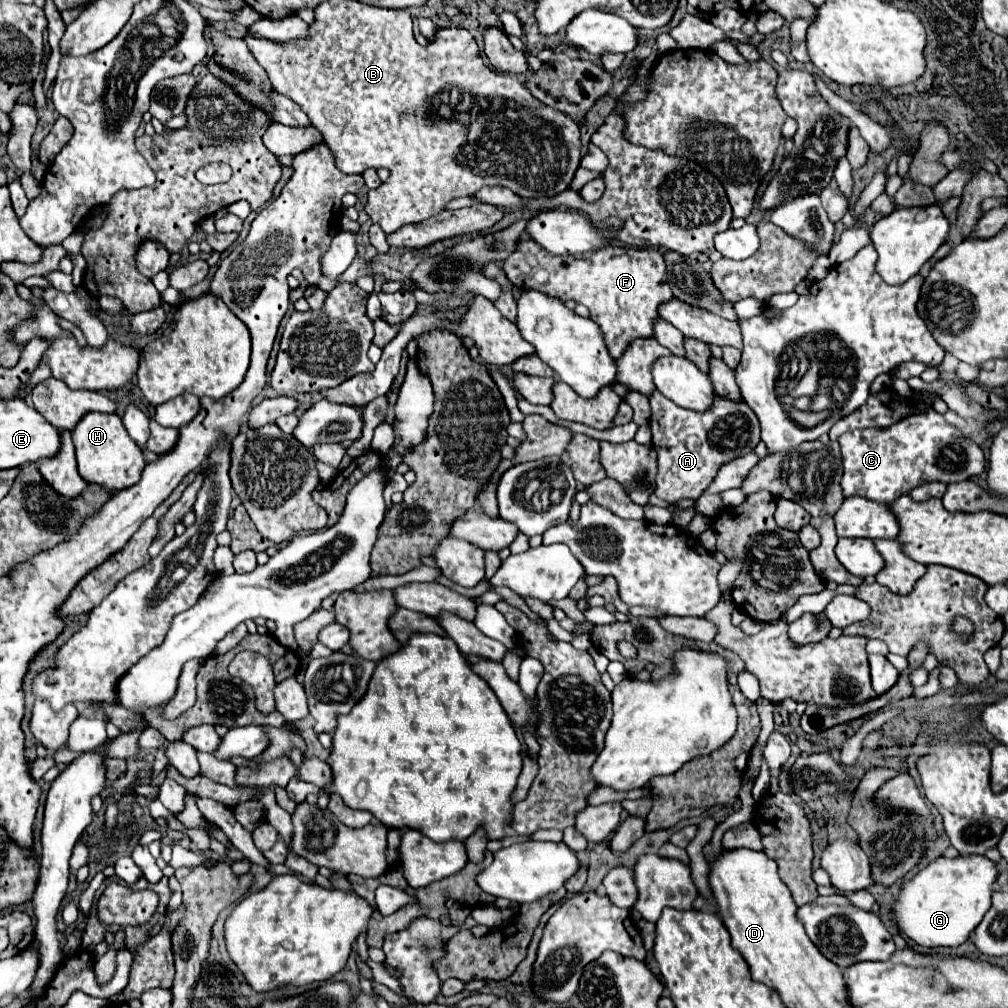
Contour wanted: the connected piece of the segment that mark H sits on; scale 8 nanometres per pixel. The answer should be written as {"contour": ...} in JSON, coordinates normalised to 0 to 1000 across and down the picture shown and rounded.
{"contour":[[[86,410],[86,414],[82,414],[72,428],[72,439],[78,471],[86,479],[96,479],[108,489],[116,489],[134,481],[146,461],[146,457],[142,457],[142,449],[138,449],[138,443],[134,438],[130,438],[126,426],[122,426],[120,414],[114,410]]]}

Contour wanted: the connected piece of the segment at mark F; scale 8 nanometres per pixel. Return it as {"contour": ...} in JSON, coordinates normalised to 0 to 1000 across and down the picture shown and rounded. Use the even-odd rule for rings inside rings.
{"contour":[[[515,239],[513,249],[501,259],[503,277],[523,289],[533,287],[557,299],[570,299],[586,309],[586,316],[598,326],[605,352],[612,356],[630,336],[648,334],[654,303],[668,297],[660,257],[652,247],[606,245],[572,253],[547,253],[531,239]]]}

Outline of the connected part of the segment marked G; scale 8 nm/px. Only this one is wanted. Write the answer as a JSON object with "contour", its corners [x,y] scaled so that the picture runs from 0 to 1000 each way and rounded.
{"contour":[[[961,848],[947,852],[932,850],[924,854],[920,860],[916,860],[912,866],[908,866],[904,872],[896,874],[892,890],[884,900],[884,914],[894,928],[902,930],[906,936],[914,939],[949,939],[961,932],[963,924],[975,912],[975,906],[979,906],[979,902],[983,900],[983,886],[987,872],[989,860],[975,848]]]}

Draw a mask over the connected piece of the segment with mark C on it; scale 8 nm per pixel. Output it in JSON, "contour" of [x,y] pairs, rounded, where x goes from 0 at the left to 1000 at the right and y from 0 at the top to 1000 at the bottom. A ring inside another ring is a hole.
{"contour":[[[920,406],[912,412],[904,412],[894,416],[892,420],[880,424],[880,426],[848,426],[842,430],[836,430],[832,434],[834,449],[836,449],[836,491],[854,491],[864,497],[872,499],[886,499],[894,491],[904,489],[914,479],[934,477],[938,481],[963,475],[965,471],[973,471],[977,467],[977,449],[975,445],[965,439],[961,434],[955,434],[951,426],[941,422],[936,412],[932,412],[928,406]]]}

